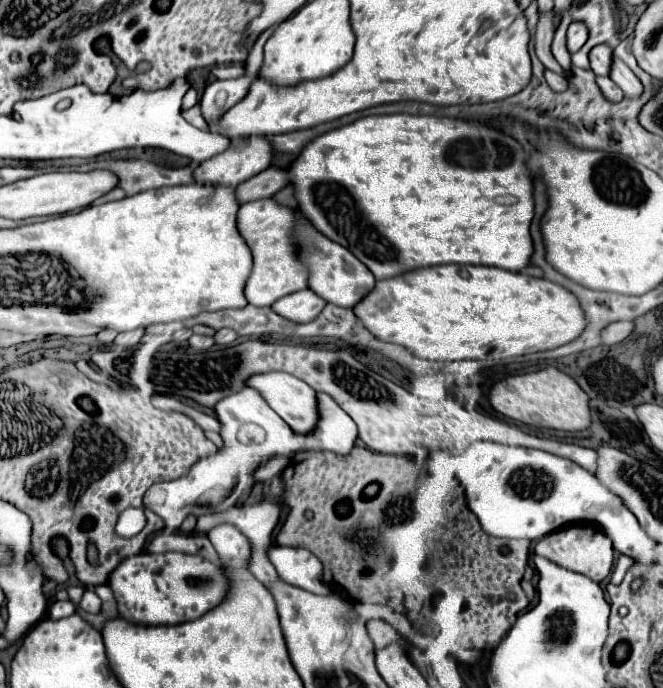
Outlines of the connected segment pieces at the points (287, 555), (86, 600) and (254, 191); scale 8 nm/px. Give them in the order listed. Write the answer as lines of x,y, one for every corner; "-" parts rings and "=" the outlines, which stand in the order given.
273,545
267,549
267,557
277,569
277,573
281,573
281,577
291,585
303,587
319,595
329,595
333,592
323,583
323,565
311,551
299,547
=
85,589
77,607
83,609
83,611
87,611
87,613
99,613
99,609
101,609
101,599
97,597
97,594
93,589
=
265,169
259,175
247,179
245,183
235,187
235,197
239,205
251,203
251,201
259,201
265,197
271,197
273,193
277,193
279,189
283,189
287,185
287,173
283,169

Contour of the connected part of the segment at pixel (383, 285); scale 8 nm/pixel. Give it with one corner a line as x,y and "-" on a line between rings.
441,265
381,279
355,307
363,327
385,343
409,349
419,359
505,359
555,349
579,337
583,311
567,289
497,267

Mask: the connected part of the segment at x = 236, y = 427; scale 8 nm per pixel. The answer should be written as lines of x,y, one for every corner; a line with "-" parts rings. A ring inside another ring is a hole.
243,389
225,397
215,405
217,419
221,423
221,439
223,447
217,449
213,455
199,459
183,477
169,481
169,483
155,483
143,497
143,505
151,509
155,515
163,519
166,529
178,529
187,519
187,515
211,515
223,513
237,505
247,489
255,485
253,473
269,459
283,455
291,457
293,453
307,451
307,435
295,435
287,423
263,401
263,397
255,389
-
245,425
259,425
265,433
263,441
259,443
243,443
239,439
239,431

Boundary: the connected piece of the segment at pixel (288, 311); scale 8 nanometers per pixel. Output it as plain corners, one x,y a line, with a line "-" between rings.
303,289
281,297
271,305
271,309
293,323
309,323
319,315
323,305
327,303
321,297
315,297
315,293
309,293
309,289

